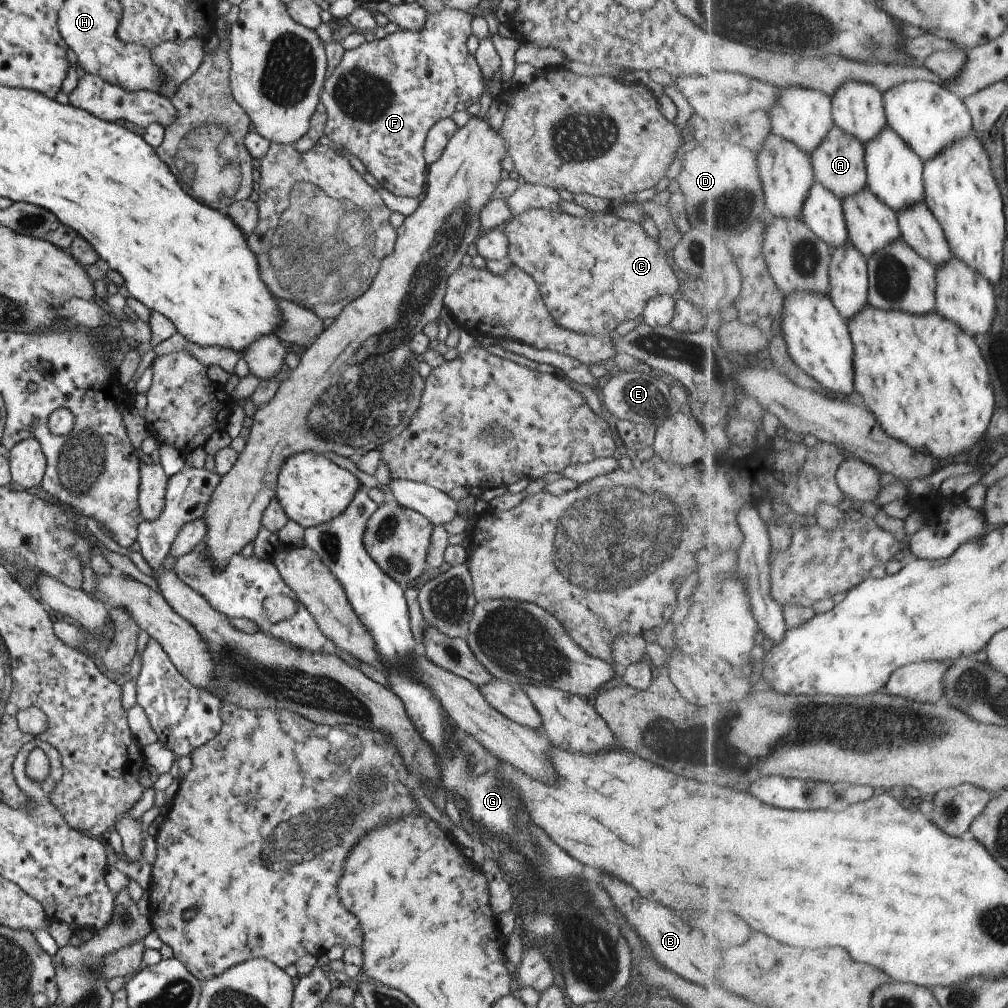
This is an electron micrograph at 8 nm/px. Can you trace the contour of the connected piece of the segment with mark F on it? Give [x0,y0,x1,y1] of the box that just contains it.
[320,10,484,198]

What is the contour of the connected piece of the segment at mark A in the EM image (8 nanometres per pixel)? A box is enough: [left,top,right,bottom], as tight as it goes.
[811,124,868,200]

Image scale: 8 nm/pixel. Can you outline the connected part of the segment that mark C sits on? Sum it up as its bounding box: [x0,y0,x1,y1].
[501,210,682,336]

